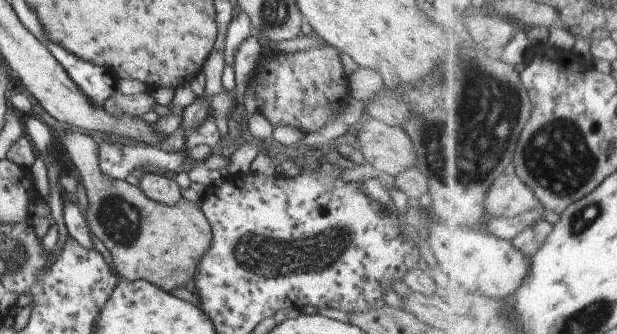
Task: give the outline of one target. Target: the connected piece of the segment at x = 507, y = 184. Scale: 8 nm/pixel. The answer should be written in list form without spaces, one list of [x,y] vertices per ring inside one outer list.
[[[513,170],[498,177],[486,194],[488,217],[512,219],[540,205],[534,191]]]

